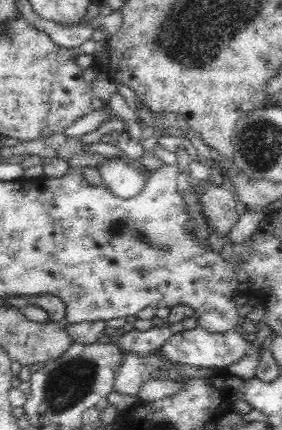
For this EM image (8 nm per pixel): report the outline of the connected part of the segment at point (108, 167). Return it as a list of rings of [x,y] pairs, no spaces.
[[[118,157],[100,163],[96,170],[102,176],[102,185],[119,198],[137,196],[146,185],[147,179],[144,178],[142,171],[126,164]]]

